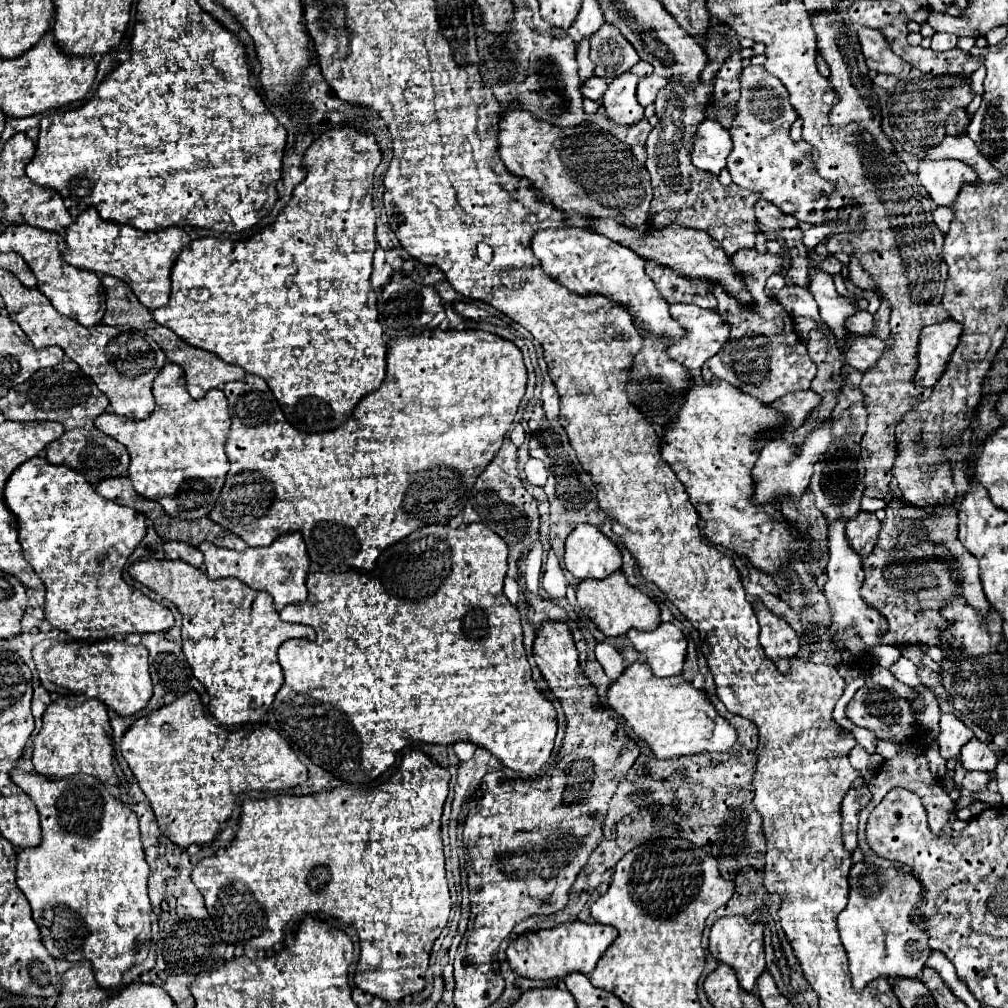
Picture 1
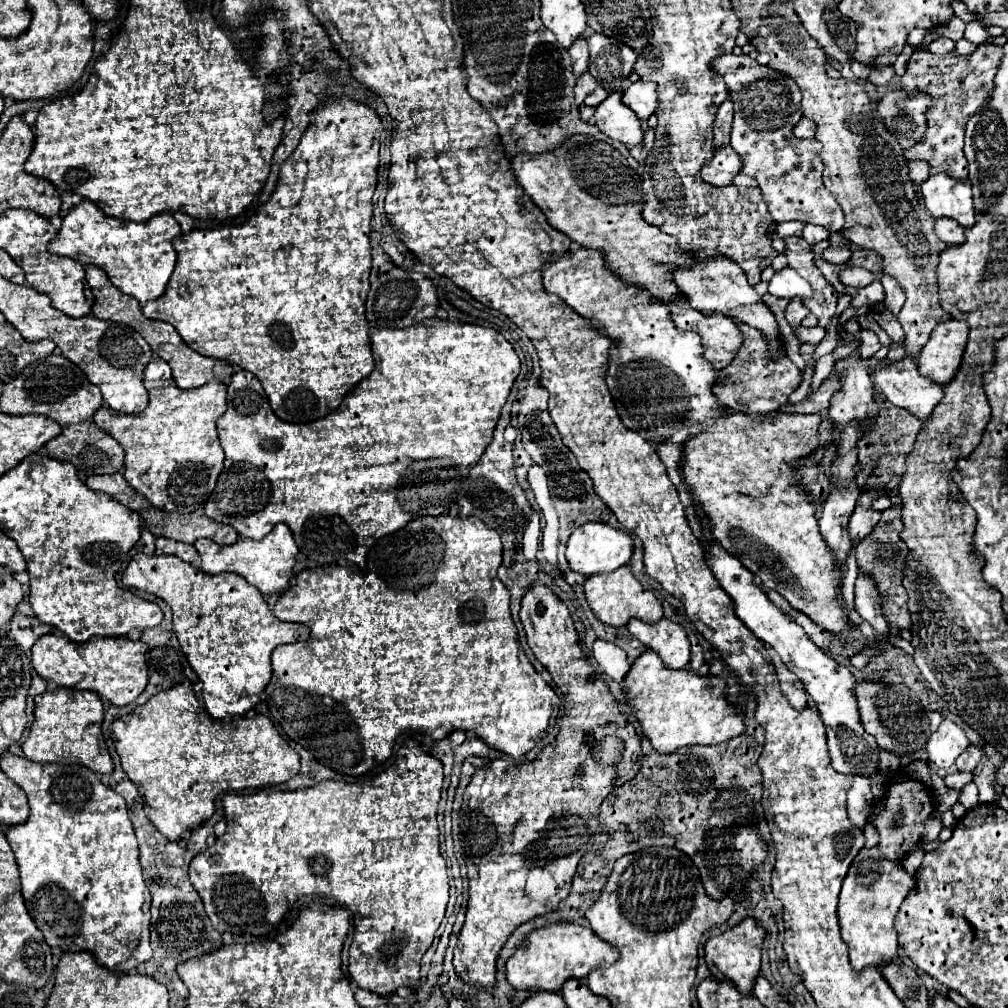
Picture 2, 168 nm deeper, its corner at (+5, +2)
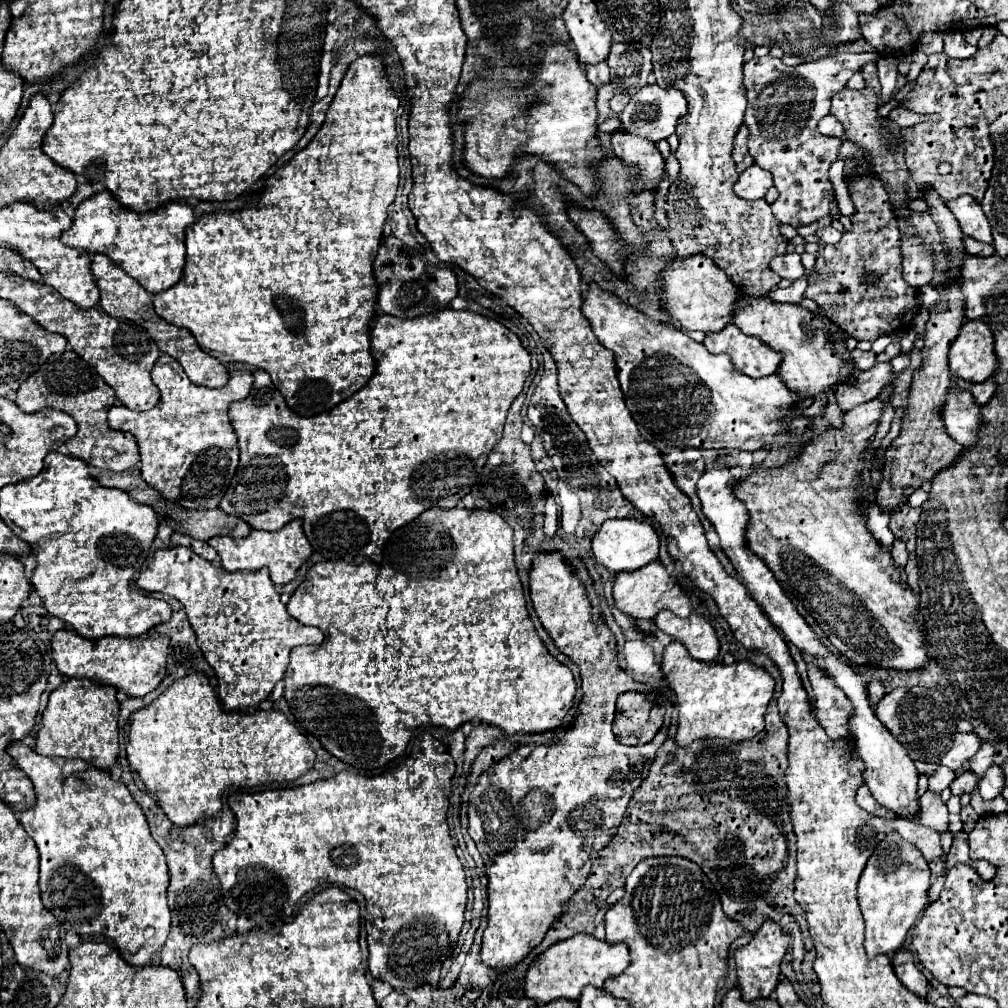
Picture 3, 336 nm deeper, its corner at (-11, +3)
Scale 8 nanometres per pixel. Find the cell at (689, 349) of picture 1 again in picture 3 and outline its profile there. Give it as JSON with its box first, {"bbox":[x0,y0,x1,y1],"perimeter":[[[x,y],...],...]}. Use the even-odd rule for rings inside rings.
{"bbox":[704,324,782,378],"perimeter":[[[728,324],[724,332],[706,334],[704,346],[712,354],[728,354],[740,372],[752,378],[762,378],[776,374],[782,354],[768,348],[764,342],[754,336],[742,334],[742,330],[734,324]]]}

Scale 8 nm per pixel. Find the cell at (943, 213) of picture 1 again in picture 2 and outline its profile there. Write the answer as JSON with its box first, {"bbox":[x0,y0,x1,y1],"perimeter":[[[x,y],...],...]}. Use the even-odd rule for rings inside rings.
{"bbox":[934,217,964,245],"perimeter":[[[950,217],[934,219],[934,231],[948,245],[958,245],[960,241],[964,241],[964,229],[960,229],[960,225]]]}

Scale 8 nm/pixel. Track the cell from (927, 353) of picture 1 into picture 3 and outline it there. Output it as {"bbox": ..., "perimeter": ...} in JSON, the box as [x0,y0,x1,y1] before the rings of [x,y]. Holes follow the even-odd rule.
{"bbox":[950,320,998,382],"perimeter":[[[982,320],[962,324],[958,338],[950,348],[950,372],[954,378],[984,382],[998,370],[992,330]]]}

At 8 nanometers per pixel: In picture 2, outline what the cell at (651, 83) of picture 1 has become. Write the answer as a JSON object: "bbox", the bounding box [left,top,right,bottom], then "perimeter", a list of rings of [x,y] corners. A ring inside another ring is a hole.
{"bbox":[624,81,656,119],"perimeter":[[[636,81],[624,91],[624,103],[638,115],[638,119],[648,119],[656,111],[656,83]]]}

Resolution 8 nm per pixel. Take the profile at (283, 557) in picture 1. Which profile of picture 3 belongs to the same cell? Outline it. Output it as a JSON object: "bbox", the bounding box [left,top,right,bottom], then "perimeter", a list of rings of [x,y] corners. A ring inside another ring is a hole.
{"bbox":[208,520,312,586],"perimeter":[[[292,520],[288,522],[284,528],[276,530],[276,532],[266,532],[266,530],[252,530],[250,536],[246,538],[230,538],[230,536],[214,536],[208,540],[208,544],[218,552],[218,556],[222,558],[222,566],[228,572],[238,572],[238,570],[260,570],[260,568],[268,568],[270,570],[270,578],[274,584],[282,586],[286,582],[290,582],[298,568],[310,558],[312,548],[310,542],[306,540],[304,532],[302,532],[302,522],[300,520]]]}

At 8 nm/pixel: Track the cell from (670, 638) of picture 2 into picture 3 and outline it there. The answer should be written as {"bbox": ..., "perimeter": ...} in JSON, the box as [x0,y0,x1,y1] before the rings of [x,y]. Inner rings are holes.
{"bbox":[654,610,720,662],"perimeter":[[[662,610],[658,612],[654,622],[662,632],[670,634],[678,642],[684,642],[692,658],[712,662],[718,656],[720,650],[718,636],[704,616],[692,614],[690,618],[678,618],[670,610]]]}

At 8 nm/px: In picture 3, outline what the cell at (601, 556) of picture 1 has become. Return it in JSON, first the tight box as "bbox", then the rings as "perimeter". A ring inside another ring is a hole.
{"bbox":[592,518,660,572],"perimeter":[[[634,518],[606,520],[592,540],[592,550],[594,550],[596,560],[612,572],[638,570],[640,566],[646,566],[648,562],[654,562],[658,558],[660,538],[658,538],[658,534],[650,522],[634,520]]]}

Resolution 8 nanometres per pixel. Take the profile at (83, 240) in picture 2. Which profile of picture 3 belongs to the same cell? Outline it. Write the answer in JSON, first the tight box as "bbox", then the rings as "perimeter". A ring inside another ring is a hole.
{"bbox":[60,192,196,294],"perimeter":[[[98,192],[98,194],[86,198],[84,202],[80,202],[76,206],[72,226],[68,228],[68,232],[62,232],[60,240],[64,244],[70,244],[72,248],[82,248],[82,250],[86,250],[90,254],[96,254],[96,252],[102,254],[104,252],[114,264],[118,264],[128,276],[132,276],[150,294],[158,294],[162,290],[168,290],[182,276],[182,268],[184,268],[184,262],[186,262],[184,230],[186,230],[186,226],[192,226],[194,220],[196,218],[194,218],[192,208],[182,204],[182,202],[168,202],[164,206],[160,206],[158,210],[138,214],[138,212],[122,208],[120,202],[116,198],[112,198],[110,192]]]}

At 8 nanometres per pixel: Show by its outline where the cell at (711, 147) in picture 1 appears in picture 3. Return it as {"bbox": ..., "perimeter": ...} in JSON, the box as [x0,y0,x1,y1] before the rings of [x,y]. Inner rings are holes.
{"bbox":[734,164,774,200],"perimeter":[[[752,164],[752,168],[748,168],[748,172],[740,174],[740,180],[734,184],[734,192],[742,200],[760,200],[766,196],[766,192],[772,186],[774,186],[772,174],[764,172],[760,166]]]}

